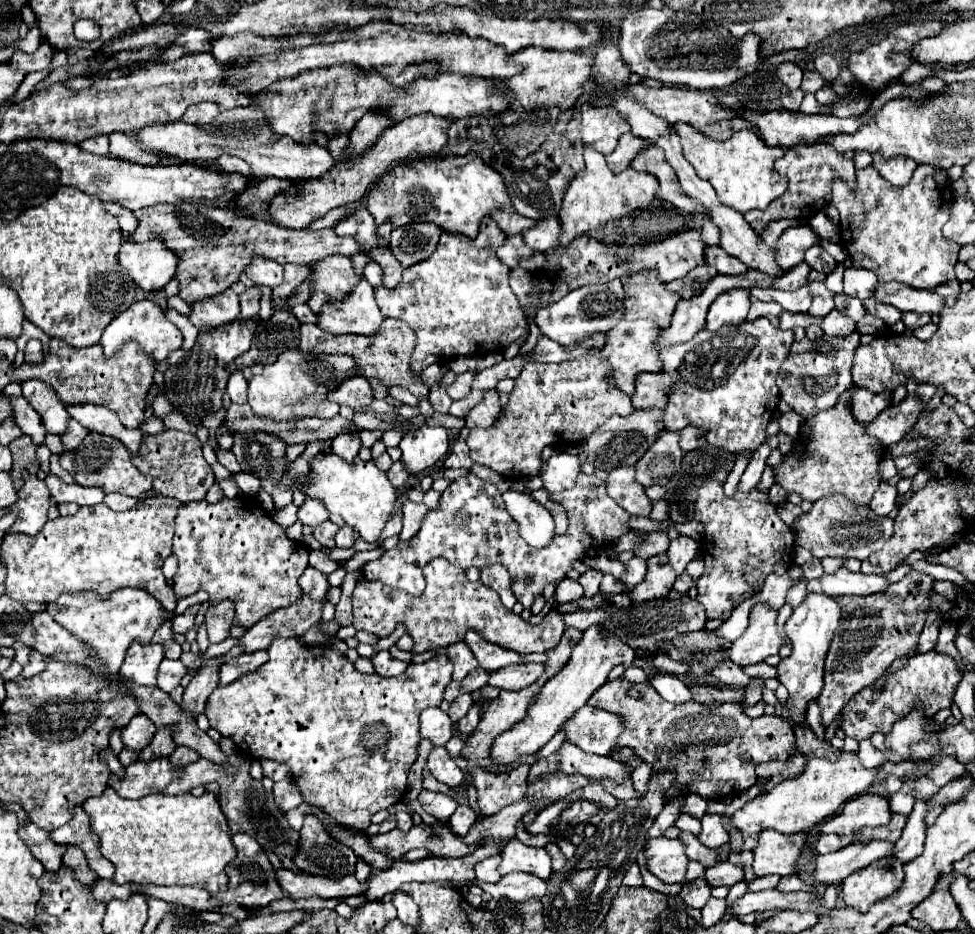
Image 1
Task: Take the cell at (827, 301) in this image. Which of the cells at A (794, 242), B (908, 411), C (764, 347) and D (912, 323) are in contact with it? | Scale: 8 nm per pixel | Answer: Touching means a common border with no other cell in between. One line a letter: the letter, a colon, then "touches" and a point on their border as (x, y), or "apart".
A: apart
B: apart
C: apart
D: apart

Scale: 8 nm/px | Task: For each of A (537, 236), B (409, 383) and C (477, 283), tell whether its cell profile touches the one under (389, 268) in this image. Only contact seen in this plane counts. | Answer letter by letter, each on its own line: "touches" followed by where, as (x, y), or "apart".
A: apart
B: apart
C: touches (397, 284)

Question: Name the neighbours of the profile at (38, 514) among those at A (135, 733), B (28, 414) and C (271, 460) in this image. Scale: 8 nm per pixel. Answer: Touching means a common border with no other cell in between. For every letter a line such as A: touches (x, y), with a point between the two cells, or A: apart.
A: apart
B: apart
C: apart

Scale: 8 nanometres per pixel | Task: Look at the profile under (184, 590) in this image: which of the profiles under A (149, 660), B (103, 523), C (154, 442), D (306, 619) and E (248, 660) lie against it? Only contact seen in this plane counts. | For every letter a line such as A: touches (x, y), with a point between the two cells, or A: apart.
A: apart
B: touches (175, 527)
C: touches (193, 500)
D: touches (275, 610)
E: apart

